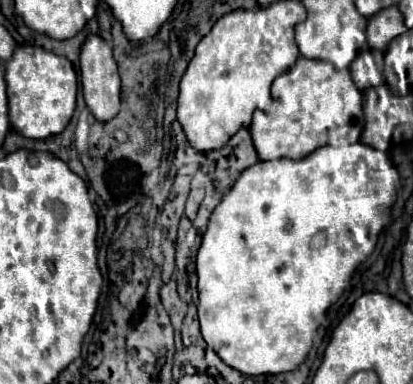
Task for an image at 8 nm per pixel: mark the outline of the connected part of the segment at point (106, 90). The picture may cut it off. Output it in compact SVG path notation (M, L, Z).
M90 34L82 46L80 80L82 80L84 100L90 108L90 112L102 122L112 120L120 110L120 76L118 76L118 66L112 56L112 46L98 34Z

